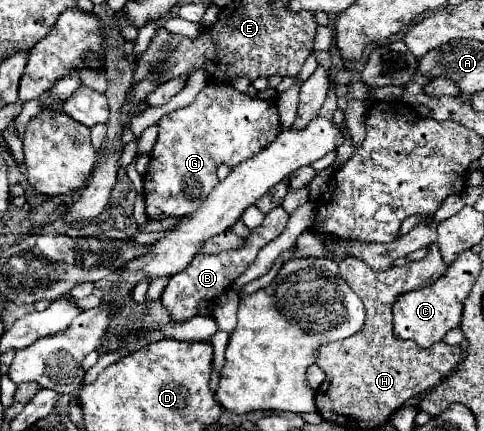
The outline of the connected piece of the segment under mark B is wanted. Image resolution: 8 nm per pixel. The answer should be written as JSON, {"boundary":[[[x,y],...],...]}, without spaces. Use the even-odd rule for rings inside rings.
{"boundary":[[[275,207],[263,221],[261,227],[253,229],[249,239],[245,241],[245,245],[241,249],[235,249],[235,251],[223,251],[223,253],[217,253],[217,255],[205,255],[205,253],[199,253],[185,271],[181,271],[179,275],[173,275],[167,283],[167,287],[163,289],[163,295],[161,295],[161,305],[169,311],[169,317],[171,317],[171,323],[183,323],[191,317],[197,315],[197,307],[199,307],[199,301],[215,301],[219,299],[227,289],[229,285],[253,263],[253,259],[257,257],[259,249],[265,247],[269,241],[273,241],[277,235],[281,235],[281,231],[285,229],[287,225],[287,211],[283,207]]]}

